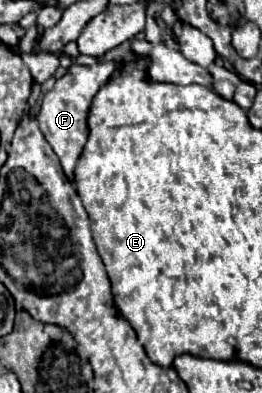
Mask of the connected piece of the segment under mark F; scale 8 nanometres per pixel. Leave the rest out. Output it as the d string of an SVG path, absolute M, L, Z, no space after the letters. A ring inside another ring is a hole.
M118 59L118 61L104 61L104 63L96 63L90 67L84 65L72 65L68 69L68 73L60 79L56 79L54 87L44 95L40 109L38 109L38 123L42 129L44 139L50 143L52 151L56 153L64 175L74 181L74 167L84 151L86 139L88 139L88 111L90 105L94 101L94 95L98 93L98 89L102 89L110 79L112 73L116 73L126 61Z

